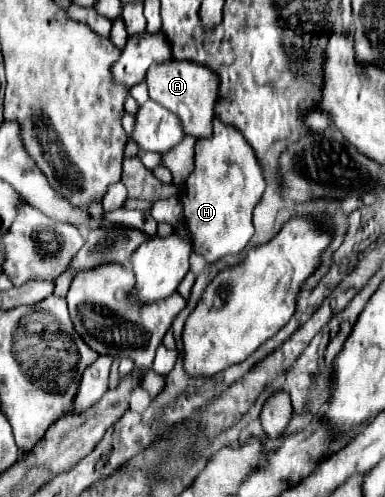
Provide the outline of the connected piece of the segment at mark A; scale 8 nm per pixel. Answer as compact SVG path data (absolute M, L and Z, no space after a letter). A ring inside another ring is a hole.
M168 60L164 64L152 64L146 74L150 98L178 114L184 124L184 132L196 138L212 136L212 120L216 108L216 76L208 72L208 68L200 68L200 64L192 64L190 60Z

